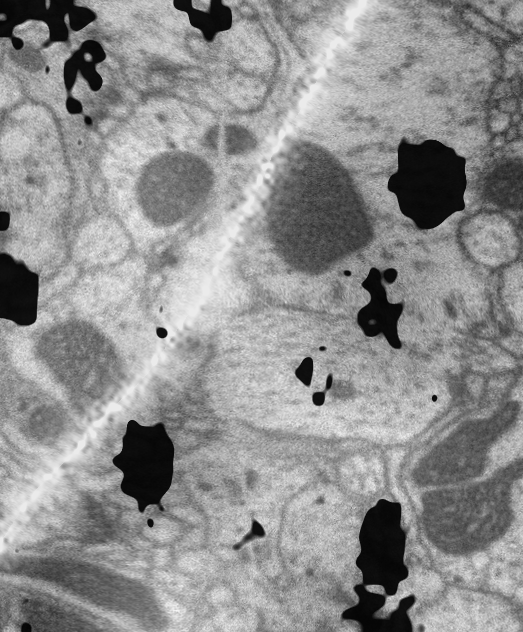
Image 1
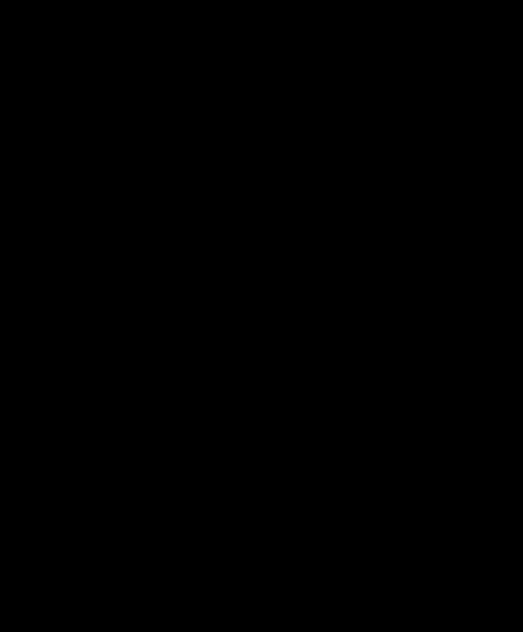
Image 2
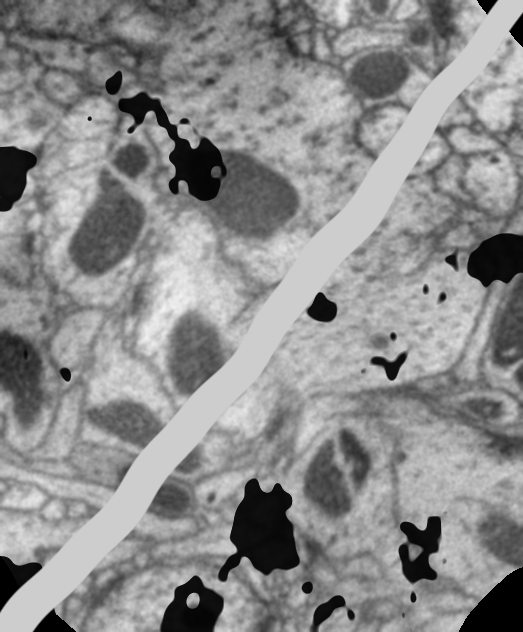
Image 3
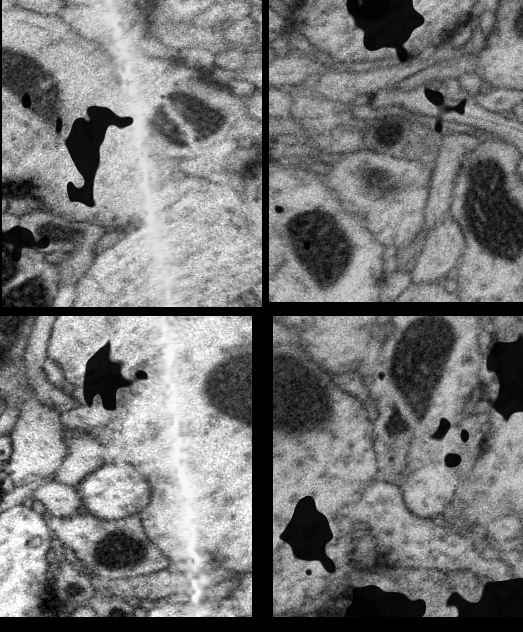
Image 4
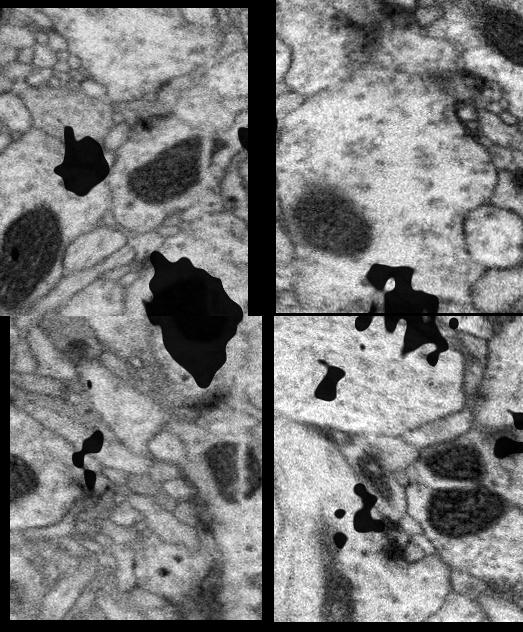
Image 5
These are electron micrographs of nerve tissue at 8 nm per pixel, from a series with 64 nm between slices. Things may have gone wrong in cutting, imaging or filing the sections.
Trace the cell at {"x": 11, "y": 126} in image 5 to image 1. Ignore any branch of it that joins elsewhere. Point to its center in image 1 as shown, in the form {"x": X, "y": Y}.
{"x": 2, "y": 91}

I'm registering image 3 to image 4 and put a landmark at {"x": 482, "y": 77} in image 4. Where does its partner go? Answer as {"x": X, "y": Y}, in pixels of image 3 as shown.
{"x": 41, "y": 522}

